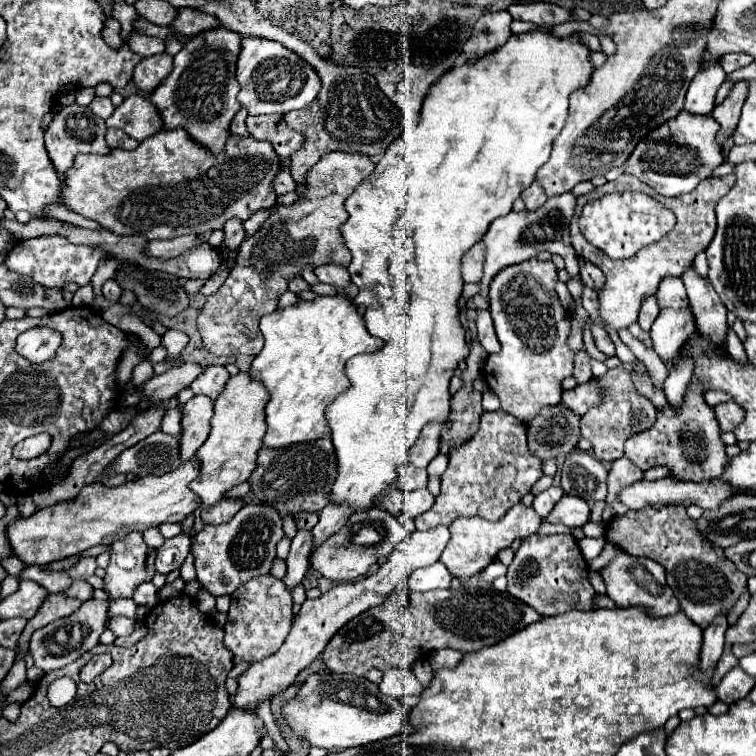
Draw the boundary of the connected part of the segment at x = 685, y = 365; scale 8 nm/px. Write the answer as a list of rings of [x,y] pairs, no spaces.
[[[679,360],[679,364],[675,364],[675,368],[669,370],[669,376],[665,380],[665,396],[669,400],[669,406],[673,406],[673,410],[683,408],[689,384],[691,384],[691,362]]]

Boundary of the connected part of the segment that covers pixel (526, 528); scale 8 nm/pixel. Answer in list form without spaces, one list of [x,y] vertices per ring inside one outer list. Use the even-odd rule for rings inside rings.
[[[523,502],[515,504],[501,520],[497,522],[489,522],[483,518],[457,518],[449,528],[451,528],[451,540],[445,548],[445,552],[441,554],[441,562],[447,566],[447,570],[455,576],[455,578],[471,578],[477,572],[481,572],[483,568],[487,568],[499,550],[509,548],[513,540],[517,538],[527,538],[531,534],[535,534],[541,526],[541,518],[537,516],[537,512],[531,506],[525,506]]]

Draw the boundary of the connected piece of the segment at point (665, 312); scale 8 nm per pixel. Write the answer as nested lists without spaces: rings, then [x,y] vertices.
[[[663,308],[651,326],[655,352],[663,362],[673,360],[675,352],[695,334],[695,314],[691,308]]]

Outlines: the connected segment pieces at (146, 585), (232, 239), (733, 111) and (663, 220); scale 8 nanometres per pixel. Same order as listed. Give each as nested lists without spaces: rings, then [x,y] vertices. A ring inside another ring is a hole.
[[[141,582],[133,592],[133,600],[135,600],[135,604],[151,608],[157,600],[157,588],[153,586],[153,582]]]
[[[233,218],[233,220],[229,220],[229,222],[225,222],[225,244],[229,246],[229,248],[233,248],[233,250],[237,250],[239,248],[239,244],[243,242],[243,238],[245,238],[245,228],[243,228],[243,220],[239,220],[239,218]]]
[[[741,80],[733,86],[729,96],[721,104],[717,104],[715,110],[711,112],[711,116],[721,124],[721,130],[717,132],[717,144],[719,146],[723,146],[729,140],[729,136],[733,134],[733,130],[737,128],[737,122],[741,116],[741,106],[743,106],[745,98],[747,98],[747,86]]]
[[[613,192],[605,194],[603,198],[587,202],[583,206],[579,226],[587,242],[605,252],[609,258],[631,258],[641,248],[661,240],[667,232],[671,232],[675,226],[675,214],[647,194]]]

